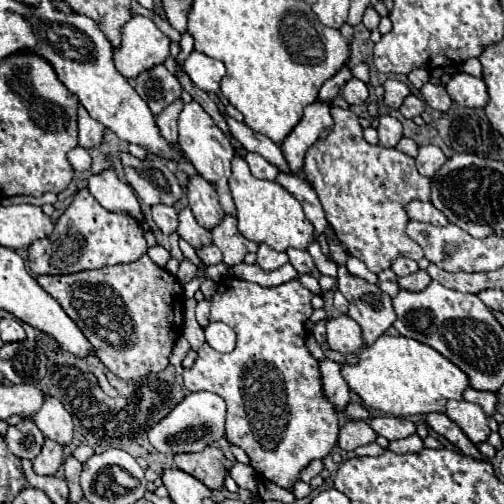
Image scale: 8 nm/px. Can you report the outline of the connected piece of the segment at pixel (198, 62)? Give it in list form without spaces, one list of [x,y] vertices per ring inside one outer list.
[[[196,50],[186,58],[184,70],[192,78],[192,82],[208,94],[216,94],[220,90],[220,80],[226,74],[226,68],[220,60],[214,60]]]

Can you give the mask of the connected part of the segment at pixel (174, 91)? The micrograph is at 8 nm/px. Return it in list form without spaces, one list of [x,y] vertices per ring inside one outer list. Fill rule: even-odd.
[[[154,66],[136,78],[136,92],[146,100],[154,116],[158,116],[168,104],[178,100],[182,86],[178,78],[164,66]]]

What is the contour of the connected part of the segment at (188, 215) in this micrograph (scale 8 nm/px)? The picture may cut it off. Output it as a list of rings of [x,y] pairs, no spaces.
[[[188,206],[180,210],[178,220],[180,220],[178,234],[180,234],[188,244],[192,244],[194,248],[200,248],[200,246],[206,246],[206,244],[212,242],[210,230],[202,228],[202,226],[196,222],[196,218],[194,218],[194,214],[192,214],[192,210],[190,210]]]

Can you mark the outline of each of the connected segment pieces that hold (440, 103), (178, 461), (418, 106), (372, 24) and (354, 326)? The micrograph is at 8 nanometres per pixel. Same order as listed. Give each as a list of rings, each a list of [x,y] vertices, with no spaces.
[[[424,84],[422,90],[424,94],[424,100],[428,106],[432,106],[434,110],[440,110],[440,112],[448,112],[450,106],[452,106],[452,98],[448,96],[446,88],[444,86],[436,86],[436,84]]]
[[[208,446],[202,452],[190,452],[190,454],[176,454],[174,466],[192,474],[200,482],[204,482],[208,488],[218,490],[224,484],[226,476],[226,458],[220,448]]]
[[[410,94],[410,96],[404,100],[404,104],[402,104],[400,112],[402,112],[402,116],[404,116],[404,118],[420,116],[420,114],[424,112],[424,102],[422,102],[420,98],[416,98],[414,94]]]
[[[368,6],[366,12],[364,12],[362,22],[364,22],[364,26],[366,26],[368,30],[376,30],[378,24],[380,24],[380,16],[378,16],[378,12],[376,12],[372,6]]]
[[[338,316],[328,320],[326,324],[326,340],[328,346],[336,352],[358,352],[364,346],[362,330],[358,322],[354,322],[350,316]]]

